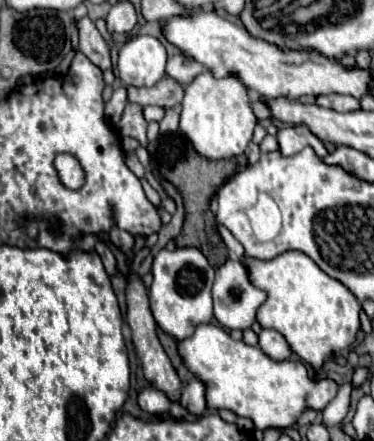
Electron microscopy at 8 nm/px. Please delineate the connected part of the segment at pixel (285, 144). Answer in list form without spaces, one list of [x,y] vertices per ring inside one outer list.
[[[304,125],[282,127],[282,129],[278,131],[276,139],[278,139],[278,149],[280,149],[280,153],[282,153],[284,157],[290,157],[290,155],[298,153],[298,151],[304,149],[304,147],[312,147],[314,153],[316,153],[320,159],[324,159],[326,153],[328,153],[326,147],[324,147],[324,143],[322,143],[316,135],[312,135]]]

